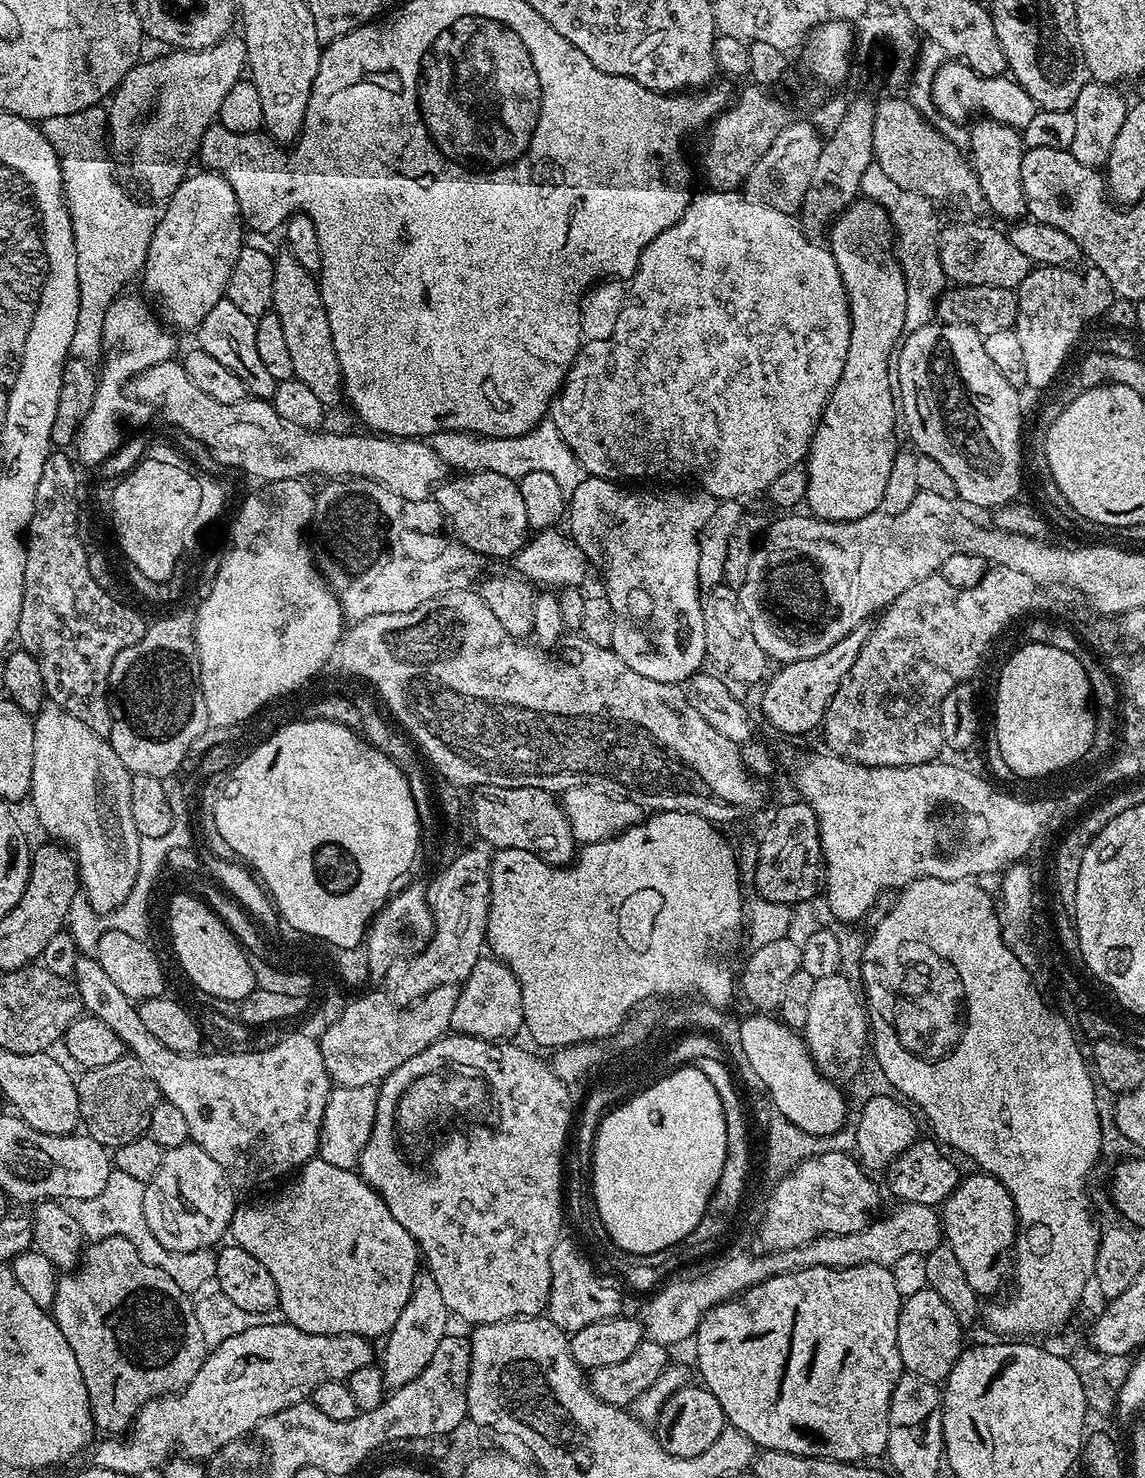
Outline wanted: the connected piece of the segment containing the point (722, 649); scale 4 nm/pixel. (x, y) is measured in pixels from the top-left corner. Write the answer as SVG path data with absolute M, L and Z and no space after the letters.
M719 586L709 591L703 597L702 607L706 626L706 657L711 667L733 685L756 683L759 685L766 676L766 671L764 672L766 657L762 646L758 646L751 627L746 623L746 617L740 610L733 589Z

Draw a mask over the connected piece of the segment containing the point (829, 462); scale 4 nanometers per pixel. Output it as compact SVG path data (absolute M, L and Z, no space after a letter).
M865 198L853 200L852 207L841 212L832 221L827 229L827 236L826 247L838 266L838 274L842 274L844 289L848 292L852 329L850 350L846 354L842 378L838 378L828 404L824 407L824 415L820 417L816 433L812 435L812 442L808 445L806 507L817 520L857 520L880 508L882 494L886 494L886 481L890 479L890 466L894 466L898 451L898 400L894 395L890 365L894 360L894 349L905 335L907 286L903 266L897 260L897 253L893 251L893 222L888 211L881 205Z

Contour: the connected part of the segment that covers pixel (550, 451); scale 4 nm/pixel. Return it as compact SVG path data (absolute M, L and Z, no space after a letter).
M545 418L536 427L521 436L482 436L475 432L435 432L430 437L430 446L447 464L449 469L460 474L469 472L493 472L506 478L519 481L526 474L534 474L534 470L543 470L558 481L558 486L566 498L571 498L574 490L578 490L578 482L586 475L584 468L574 458L570 446L558 434L551 419Z

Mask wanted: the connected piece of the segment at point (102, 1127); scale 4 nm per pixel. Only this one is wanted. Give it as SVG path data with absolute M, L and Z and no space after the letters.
M125 1054L118 1062L110 1062L106 1066L90 1068L79 1073L76 1080L78 1090L78 1106L80 1107L80 1123L83 1131L92 1136L95 1142L100 1143L107 1150L115 1150L127 1143L134 1142L144 1133L147 1133L150 1114L154 1106L160 1103L162 1097L158 1086L146 1074L142 1062L138 1062L135 1056Z

